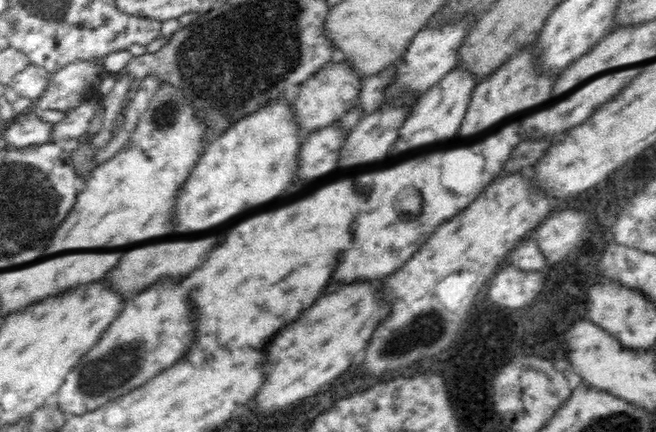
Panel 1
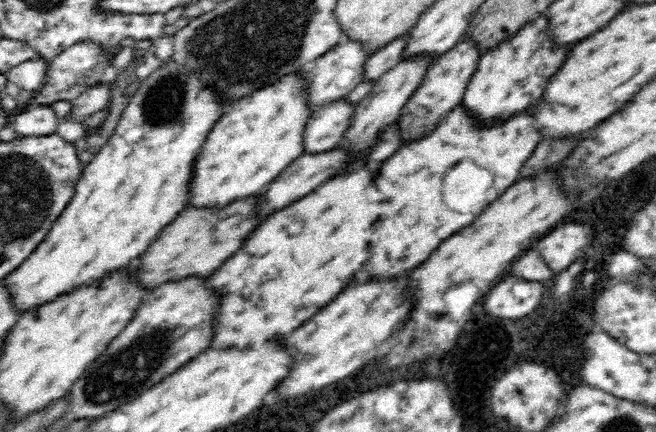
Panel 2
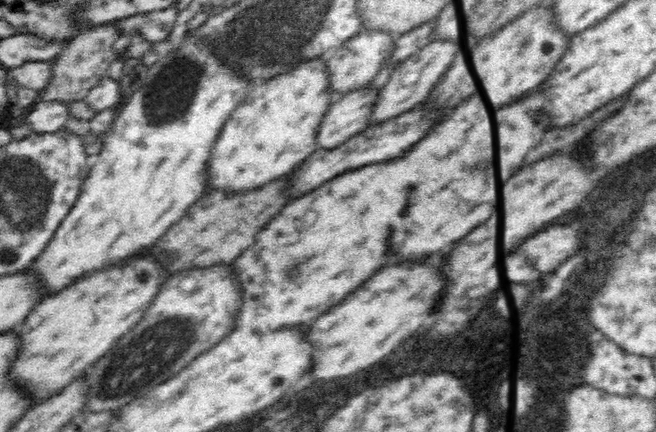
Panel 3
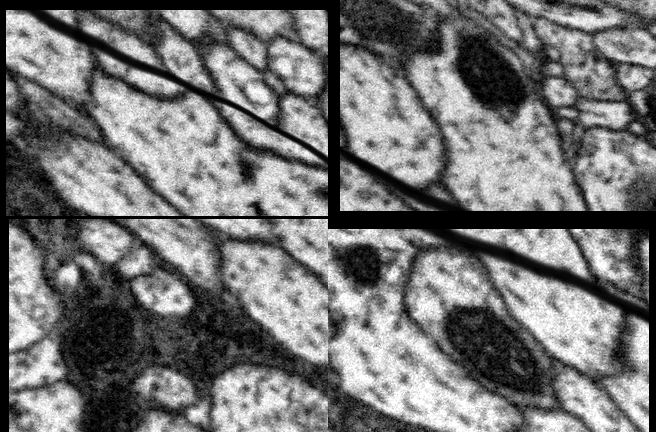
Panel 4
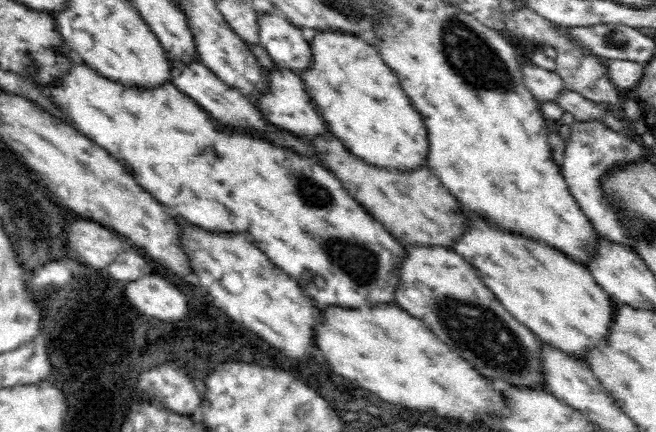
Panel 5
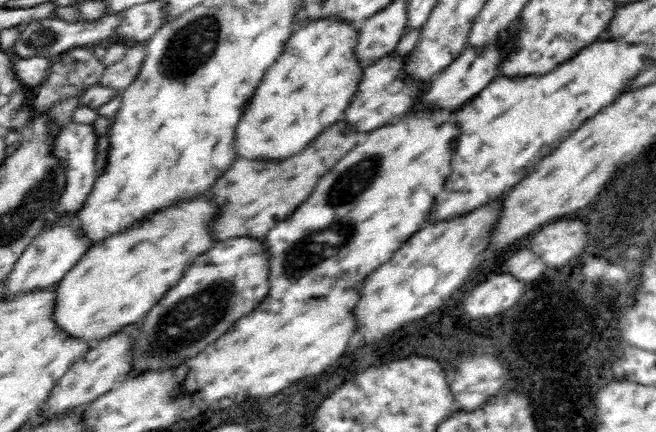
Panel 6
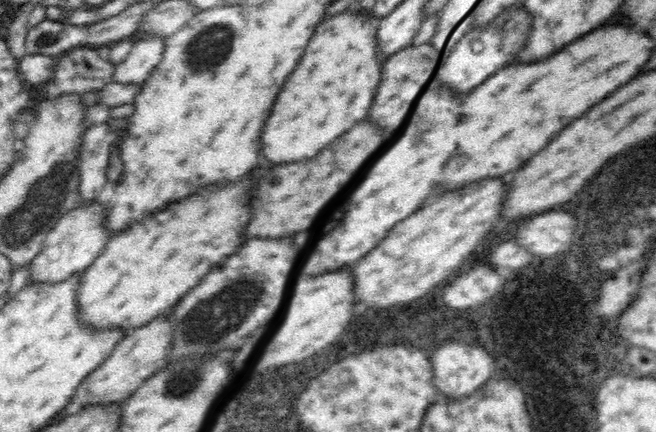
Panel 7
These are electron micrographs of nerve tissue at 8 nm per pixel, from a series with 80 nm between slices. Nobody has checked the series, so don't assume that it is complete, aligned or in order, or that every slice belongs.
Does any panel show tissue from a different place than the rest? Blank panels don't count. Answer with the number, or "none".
none

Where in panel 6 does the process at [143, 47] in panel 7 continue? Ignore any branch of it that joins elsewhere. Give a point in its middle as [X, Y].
[121, 75]

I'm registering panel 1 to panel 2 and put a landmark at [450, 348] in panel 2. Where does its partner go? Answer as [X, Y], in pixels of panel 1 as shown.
[447, 338]

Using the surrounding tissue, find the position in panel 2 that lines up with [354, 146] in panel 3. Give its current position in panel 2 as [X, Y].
[348, 147]

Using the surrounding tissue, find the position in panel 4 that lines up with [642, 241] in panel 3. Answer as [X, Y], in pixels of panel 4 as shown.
[16, 235]

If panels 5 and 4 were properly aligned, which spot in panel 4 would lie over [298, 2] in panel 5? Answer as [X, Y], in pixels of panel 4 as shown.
[301, 17]

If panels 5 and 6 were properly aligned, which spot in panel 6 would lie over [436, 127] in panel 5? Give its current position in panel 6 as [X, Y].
[219, 127]

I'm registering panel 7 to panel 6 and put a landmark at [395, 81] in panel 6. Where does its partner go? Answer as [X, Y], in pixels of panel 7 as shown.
[405, 87]

